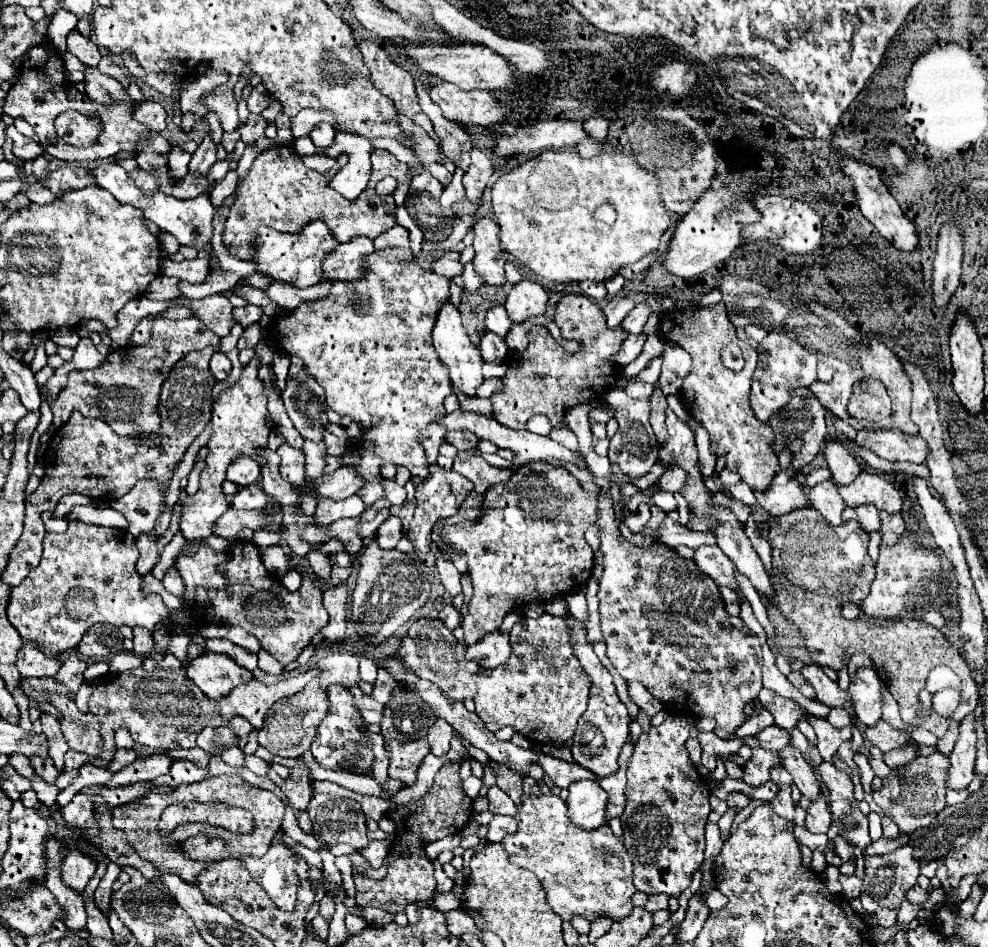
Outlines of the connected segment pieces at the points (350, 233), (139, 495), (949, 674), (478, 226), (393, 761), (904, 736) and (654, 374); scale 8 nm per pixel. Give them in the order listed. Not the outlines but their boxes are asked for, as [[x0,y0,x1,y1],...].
[[222,145,410,259],[110,477,166,537],[926,665,962,693],[474,217,506,285],[390,739,430,785],[866,721,912,753],[634,356,662,385]]

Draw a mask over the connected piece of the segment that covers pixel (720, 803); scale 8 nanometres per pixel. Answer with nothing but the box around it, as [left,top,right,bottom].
[708,793,727,823]

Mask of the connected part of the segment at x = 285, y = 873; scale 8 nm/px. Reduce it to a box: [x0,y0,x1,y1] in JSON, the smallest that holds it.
[240,831,300,911]

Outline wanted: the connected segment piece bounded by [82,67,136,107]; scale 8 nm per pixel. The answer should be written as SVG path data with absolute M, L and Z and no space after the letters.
M84 67L84 87L86 87L86 95L92 101L98 103L110 103L110 101L126 101L130 107L134 107L136 103L130 101L130 97L124 93L122 85L114 79L108 77L104 73L98 71L98 67Z

